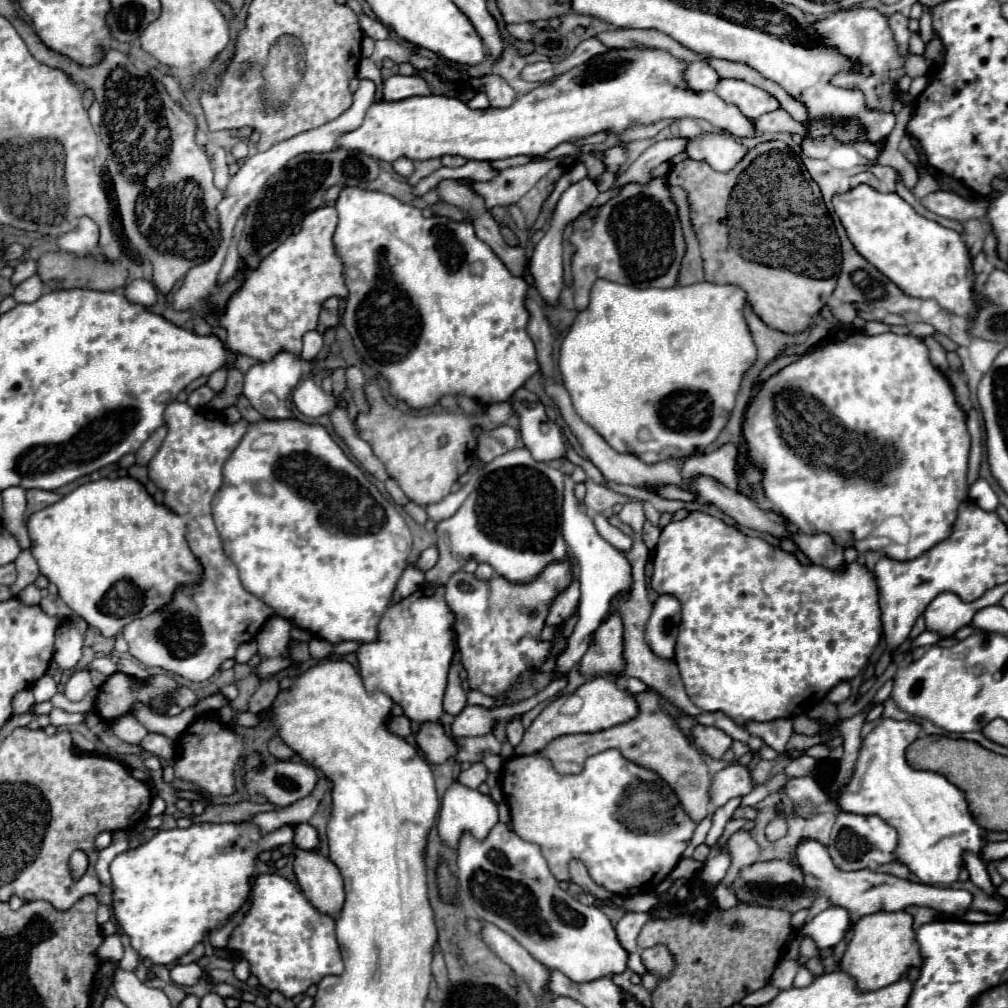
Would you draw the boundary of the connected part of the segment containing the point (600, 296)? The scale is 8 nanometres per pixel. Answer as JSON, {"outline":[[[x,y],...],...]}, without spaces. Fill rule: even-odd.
{"outline":[[[598,279],[590,293],[590,305],[578,313],[578,317],[574,319],[574,323],[570,327],[570,333],[566,335],[566,339],[560,347],[558,367],[560,367],[564,387],[570,393],[576,413],[590,427],[594,427],[612,449],[616,449],[618,453],[636,455],[638,459],[642,459],[648,465],[704,453],[704,449],[710,443],[714,443],[718,439],[718,435],[722,433],[722,429],[728,425],[730,415],[736,405],[736,397],[742,387],[744,373],[756,363],[756,357],[758,357],[756,343],[754,343],[748,323],[744,319],[744,307],[746,307],[746,293],[734,285],[716,285],[716,283],[704,281],[704,283],[696,283],[696,285],[688,285],[688,287],[676,285],[670,289],[652,289],[652,287],[636,289],[630,285],[620,285],[620,283],[606,281],[606,279]]]}

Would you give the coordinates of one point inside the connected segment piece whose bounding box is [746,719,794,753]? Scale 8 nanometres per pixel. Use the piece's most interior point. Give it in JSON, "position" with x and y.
{"position":[775,734]}

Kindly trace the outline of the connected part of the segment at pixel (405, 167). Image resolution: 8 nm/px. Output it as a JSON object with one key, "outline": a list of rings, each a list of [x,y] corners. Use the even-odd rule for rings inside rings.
{"outline":[[[406,157],[396,159],[396,161],[392,163],[392,167],[394,167],[394,171],[396,171],[398,175],[402,175],[402,177],[410,177],[410,175],[412,175],[412,171],[414,171],[412,161],[410,161],[410,159],[406,159]]]}

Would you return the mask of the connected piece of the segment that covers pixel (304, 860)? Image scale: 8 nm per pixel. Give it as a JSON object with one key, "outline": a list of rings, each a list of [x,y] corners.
{"outline":[[[296,851],[296,861],[294,861],[294,871],[296,871],[296,877],[298,877],[298,885],[300,889],[304,891],[306,899],[322,913],[322,915],[328,915],[332,919],[336,919],[342,911],[342,905],[344,905],[344,889],[342,889],[342,879],[340,879],[340,871],[336,869],[336,865],[316,853],[312,855],[312,851]]]}

